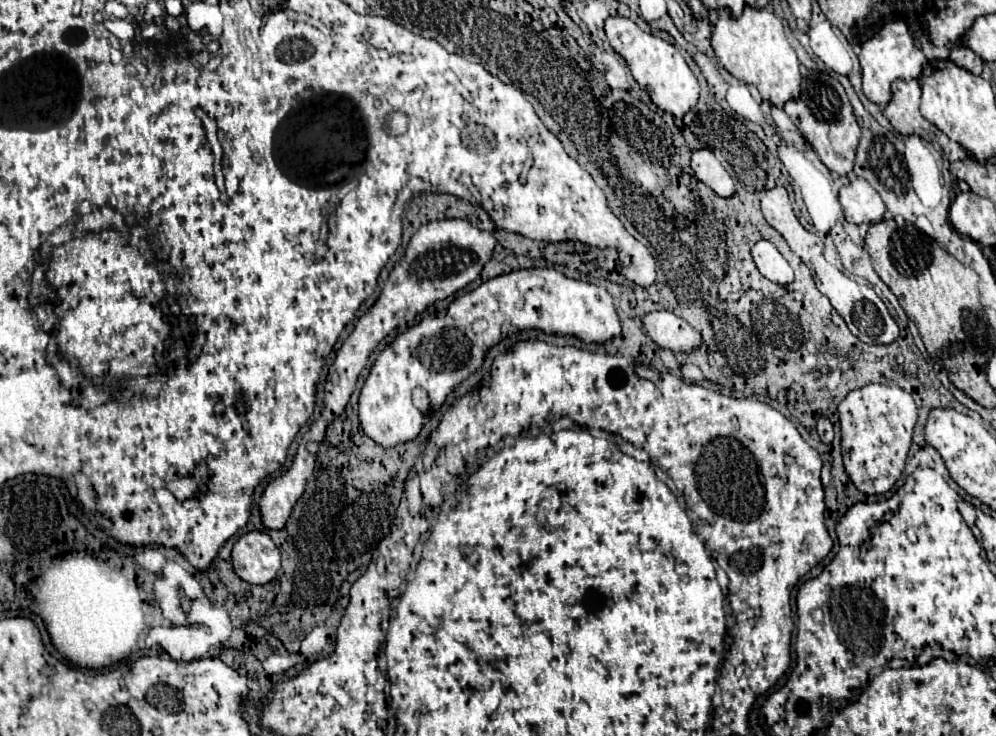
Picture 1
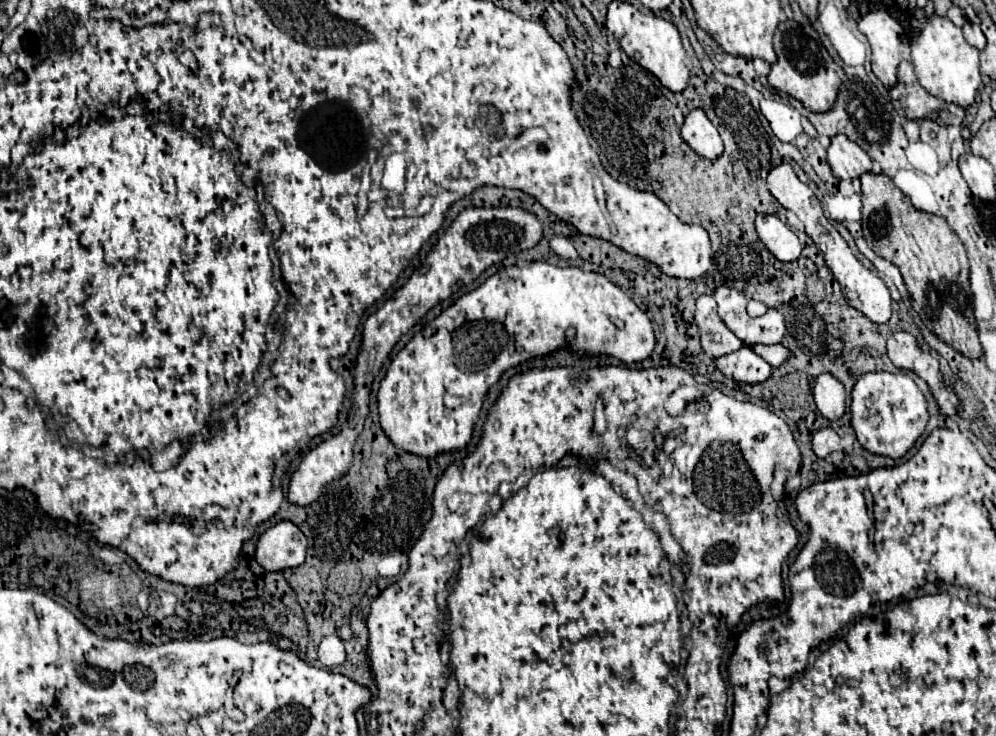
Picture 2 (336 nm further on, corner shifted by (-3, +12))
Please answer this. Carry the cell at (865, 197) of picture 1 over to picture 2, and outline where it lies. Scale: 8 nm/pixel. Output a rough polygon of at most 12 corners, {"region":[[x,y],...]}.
{"region":[[843,134],[831,138],[827,160],[843,180],[859,178],[873,164]]}

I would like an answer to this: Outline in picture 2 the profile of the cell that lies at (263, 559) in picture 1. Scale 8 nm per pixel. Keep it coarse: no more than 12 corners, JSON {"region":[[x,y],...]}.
{"region":[[283,520],[259,538],[255,558],[275,572],[305,562],[307,536]]}

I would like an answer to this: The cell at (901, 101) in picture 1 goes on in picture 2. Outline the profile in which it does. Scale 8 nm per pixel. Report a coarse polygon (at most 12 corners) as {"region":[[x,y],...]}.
{"region":[[911,62],[899,64],[889,90],[909,120],[961,126],[965,110],[931,96]]}

